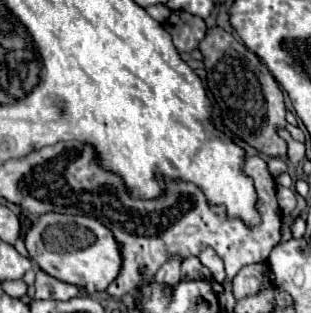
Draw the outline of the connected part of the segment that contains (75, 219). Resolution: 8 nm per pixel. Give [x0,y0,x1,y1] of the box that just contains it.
[25,213,121,293]

